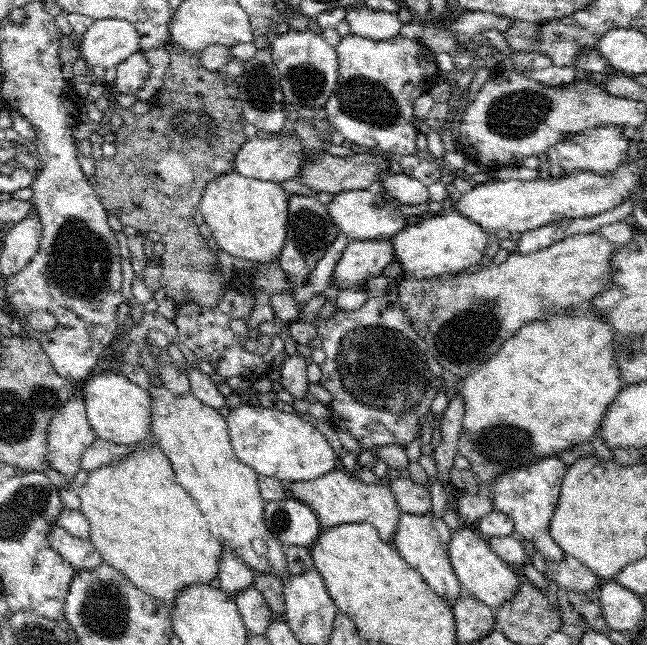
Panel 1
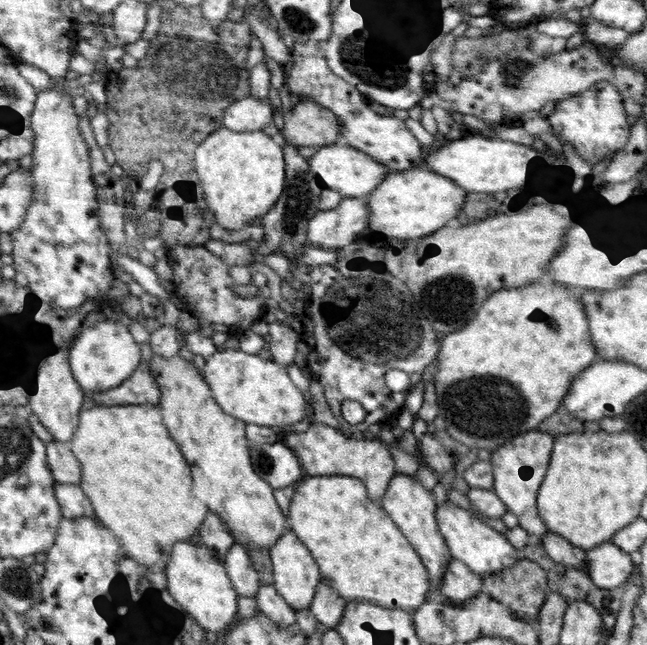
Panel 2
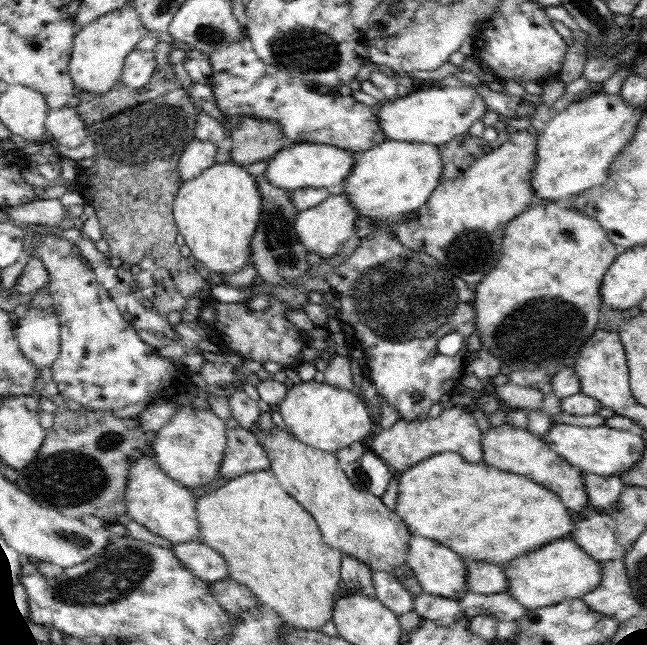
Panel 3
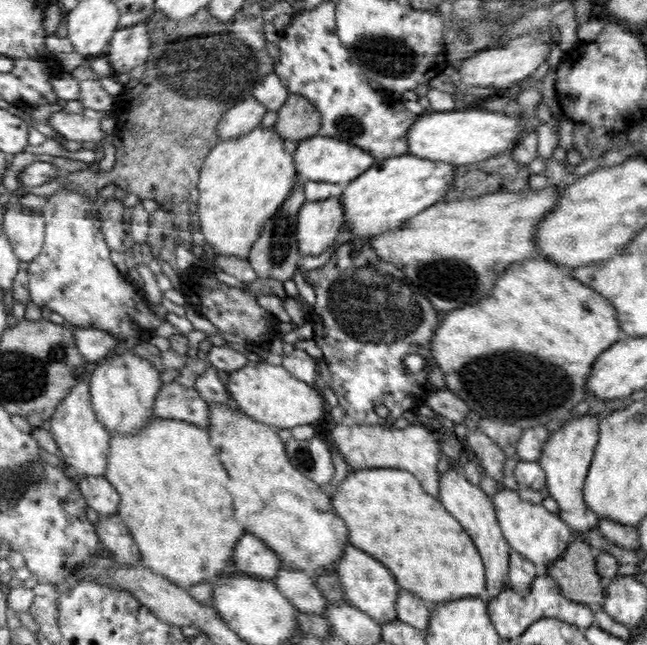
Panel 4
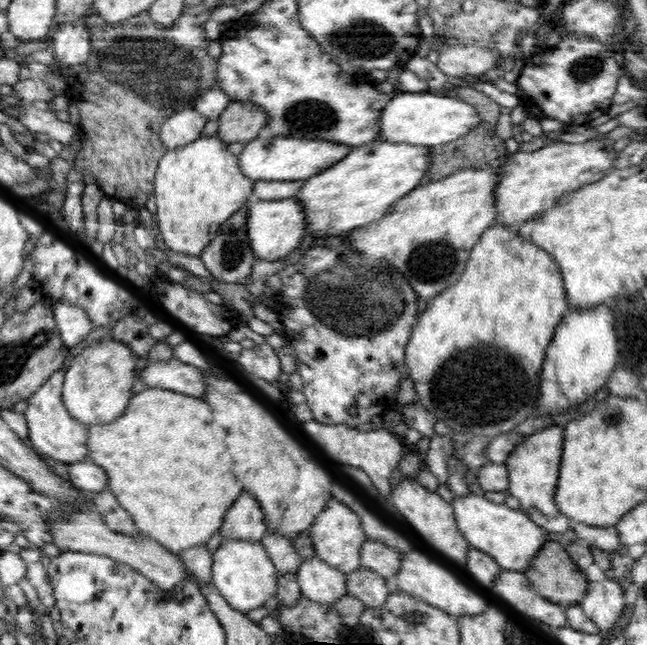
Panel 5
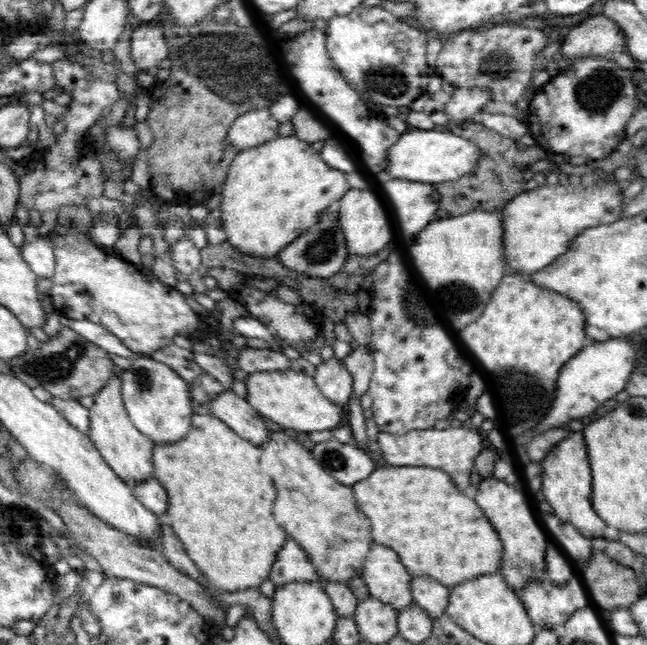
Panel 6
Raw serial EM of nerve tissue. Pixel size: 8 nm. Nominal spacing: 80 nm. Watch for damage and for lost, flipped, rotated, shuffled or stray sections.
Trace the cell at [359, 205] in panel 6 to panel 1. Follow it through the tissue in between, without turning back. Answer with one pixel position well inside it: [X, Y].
[363, 259]

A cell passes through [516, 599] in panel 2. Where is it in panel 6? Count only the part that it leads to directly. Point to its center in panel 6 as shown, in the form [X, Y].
[604, 583]

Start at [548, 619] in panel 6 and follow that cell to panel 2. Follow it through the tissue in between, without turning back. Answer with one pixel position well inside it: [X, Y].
[439, 626]

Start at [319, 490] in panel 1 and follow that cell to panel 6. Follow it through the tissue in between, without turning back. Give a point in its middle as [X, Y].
[449, 449]

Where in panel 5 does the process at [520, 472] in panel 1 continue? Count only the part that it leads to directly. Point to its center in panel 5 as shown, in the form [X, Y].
[534, 466]

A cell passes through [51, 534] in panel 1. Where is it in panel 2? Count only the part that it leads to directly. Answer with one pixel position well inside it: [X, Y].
[72, 500]

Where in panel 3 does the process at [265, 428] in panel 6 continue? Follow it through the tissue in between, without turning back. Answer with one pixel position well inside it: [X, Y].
[246, 453]

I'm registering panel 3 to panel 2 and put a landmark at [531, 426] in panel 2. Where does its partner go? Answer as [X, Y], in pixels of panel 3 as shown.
[590, 324]

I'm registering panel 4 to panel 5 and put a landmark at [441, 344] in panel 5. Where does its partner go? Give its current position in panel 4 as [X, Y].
[462, 348]

